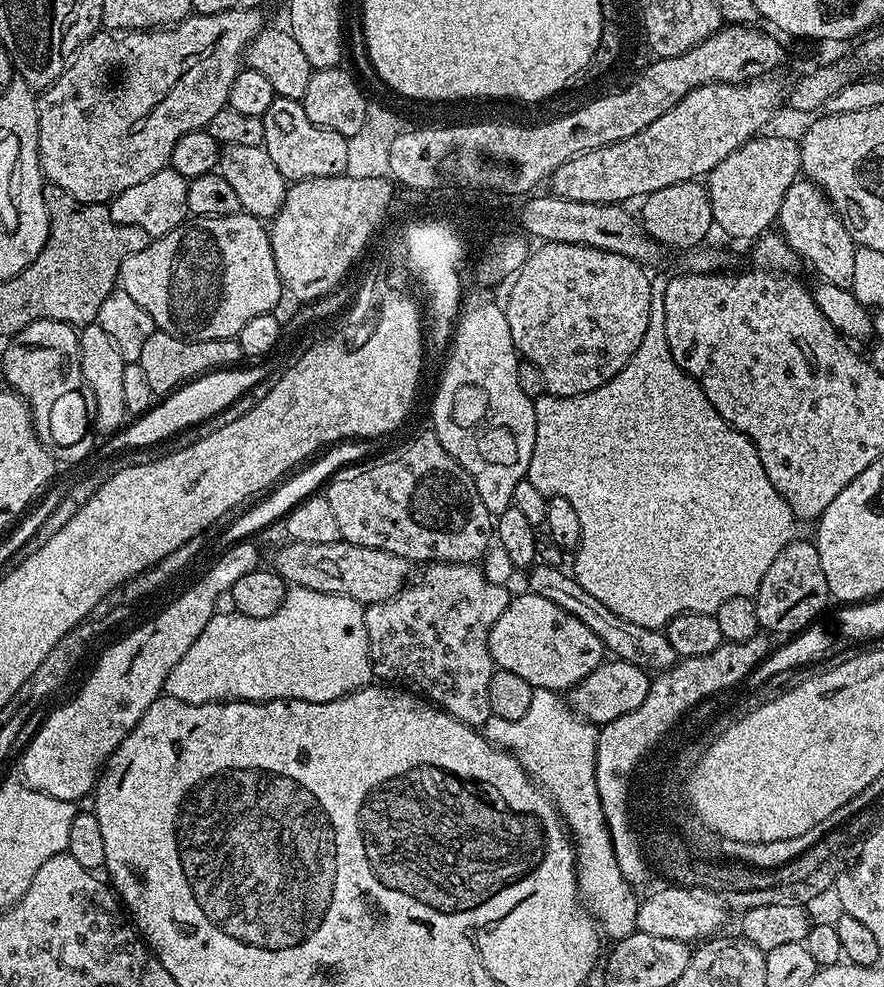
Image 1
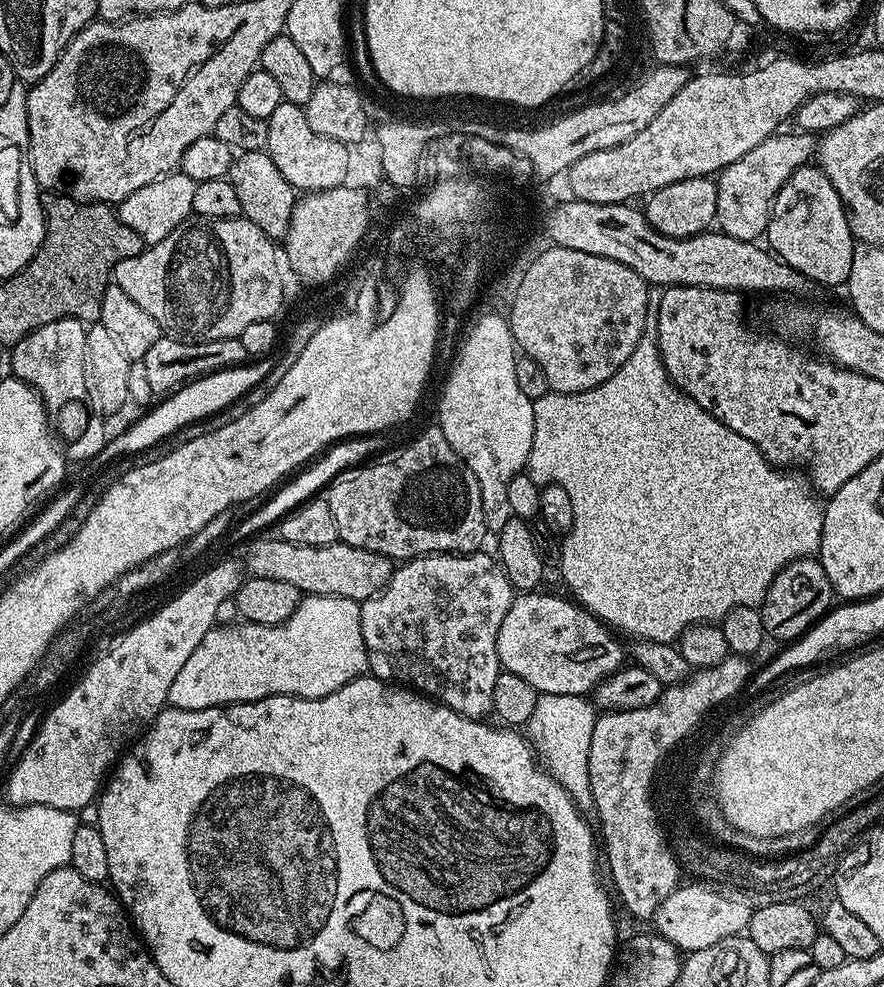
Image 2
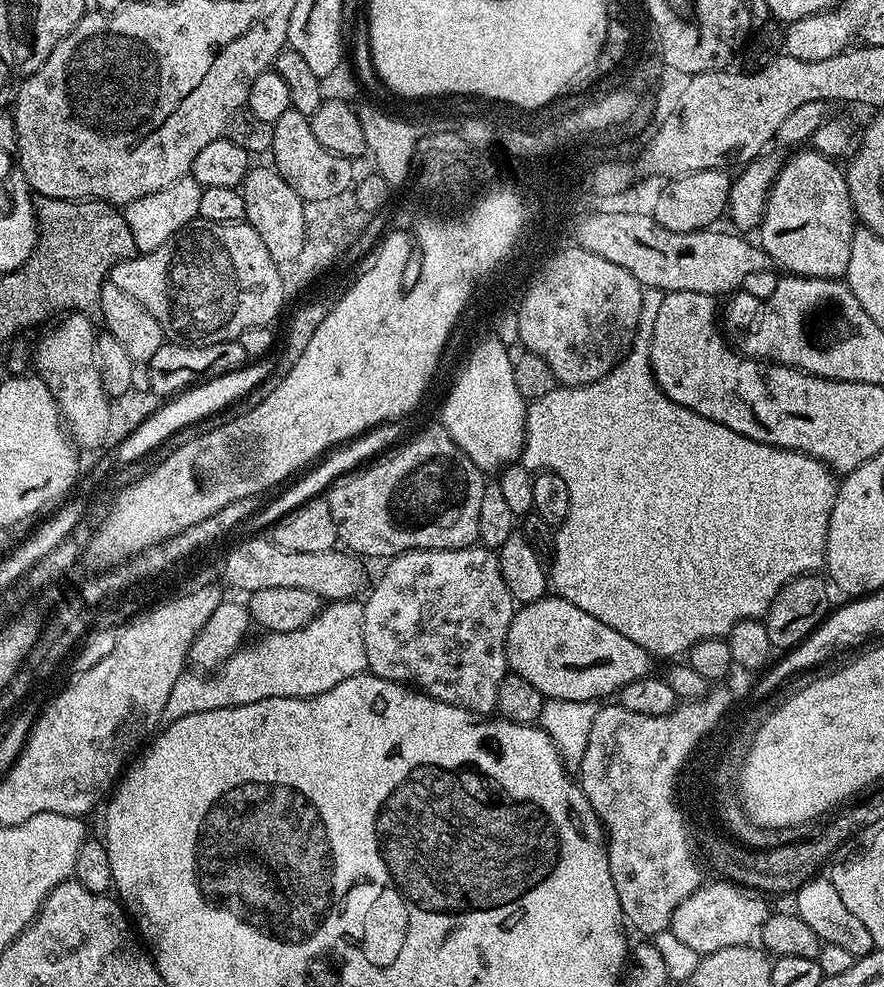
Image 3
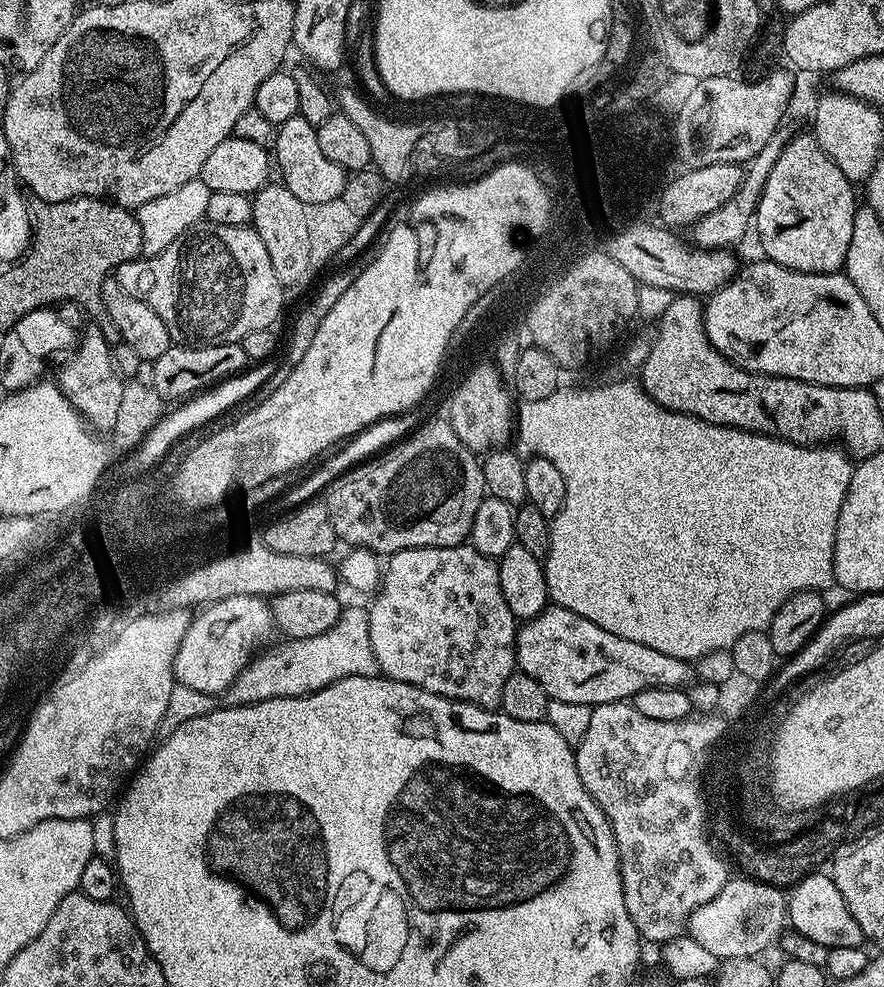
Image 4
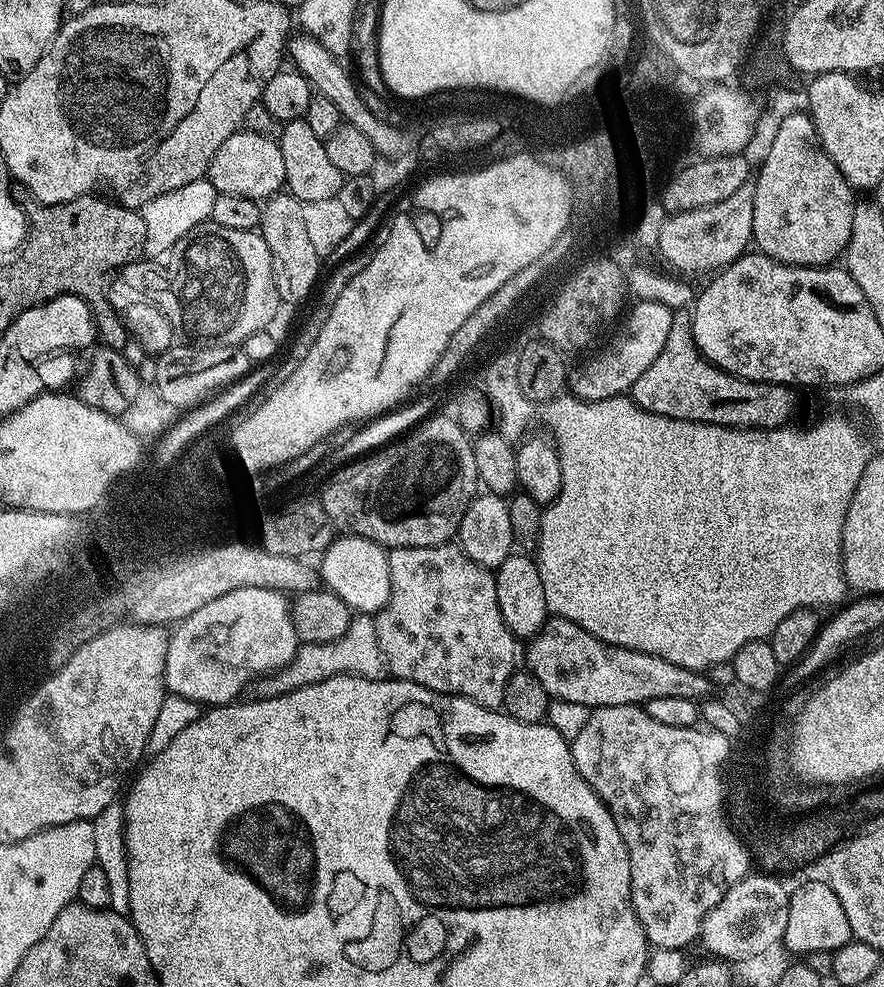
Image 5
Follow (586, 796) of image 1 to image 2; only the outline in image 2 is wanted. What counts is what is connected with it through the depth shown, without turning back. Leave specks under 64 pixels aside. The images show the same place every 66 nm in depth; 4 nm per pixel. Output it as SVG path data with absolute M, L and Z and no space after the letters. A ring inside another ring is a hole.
M542 692L537 695L534 714L530 714L526 725L526 739L542 761L543 767L572 795L572 801L577 806L592 803L588 759L590 738L594 734L597 715L598 709L588 696Z

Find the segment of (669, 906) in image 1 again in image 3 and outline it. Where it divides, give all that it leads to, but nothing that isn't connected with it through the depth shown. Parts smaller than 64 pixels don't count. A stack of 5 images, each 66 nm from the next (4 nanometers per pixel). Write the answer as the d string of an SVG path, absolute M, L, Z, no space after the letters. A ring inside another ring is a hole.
M716 882L709 886L701 886L697 892L690 894L674 910L670 931L691 949L698 953L705 954L722 950L723 947L751 945L757 939L762 930L762 926L768 921L770 907L768 908L765 894L756 892L754 889L741 888L740 886L729 882Z

